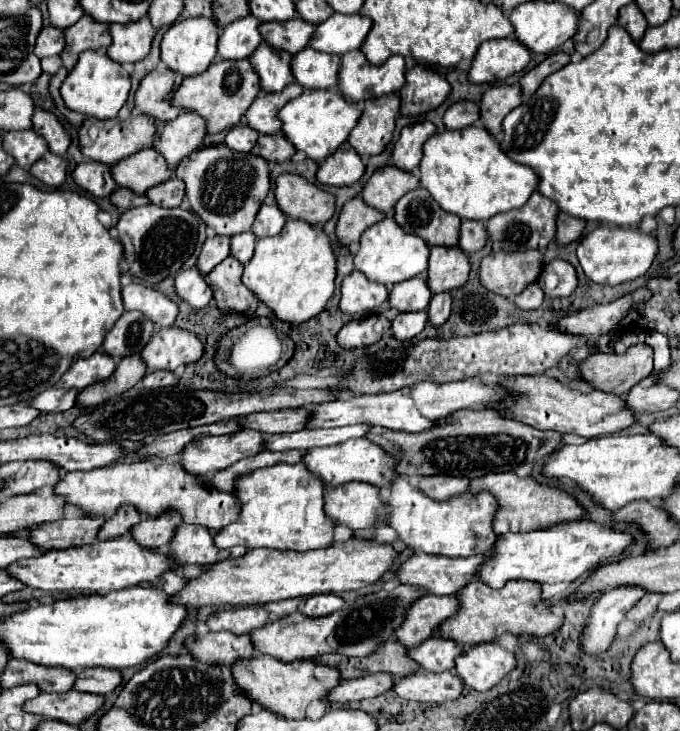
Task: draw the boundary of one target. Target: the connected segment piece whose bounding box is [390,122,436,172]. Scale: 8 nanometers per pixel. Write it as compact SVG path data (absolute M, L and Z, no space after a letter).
M418 122L414 126L404 126L400 132L400 138L396 140L392 148L392 164L400 168L402 172L412 172L422 154L422 144L436 132L436 126L432 122Z

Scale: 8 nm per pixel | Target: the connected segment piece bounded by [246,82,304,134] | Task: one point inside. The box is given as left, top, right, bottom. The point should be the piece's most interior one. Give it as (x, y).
(262, 116)

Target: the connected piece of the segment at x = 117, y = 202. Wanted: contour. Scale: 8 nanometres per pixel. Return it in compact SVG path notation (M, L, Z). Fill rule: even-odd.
M116 188L110 196L110 202L120 210L120 212L126 212L130 208L138 208L138 206L144 206L148 204L148 198L146 196L136 196L132 194L130 190L126 188Z

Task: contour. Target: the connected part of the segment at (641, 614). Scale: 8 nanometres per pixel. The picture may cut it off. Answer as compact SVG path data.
M650 592L650 594L646 594L626 616L628 616L630 620L634 620L634 622L642 622L642 620L650 618L652 612L656 612L658 602L662 600L662 596L664 596L664 594L660 594L660 592Z

